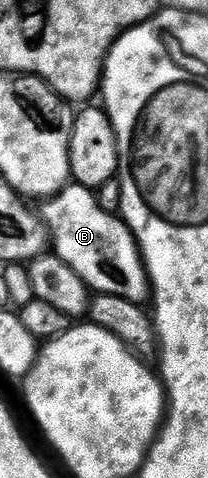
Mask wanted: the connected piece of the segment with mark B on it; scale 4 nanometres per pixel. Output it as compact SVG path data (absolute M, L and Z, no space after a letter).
M71 182L44 203L47 205L43 208L41 220L49 233L54 255L64 260L83 279L88 289L96 293L136 302L146 301L149 281L139 246L126 223L118 215L110 216L95 201L95 196L92 189Z

